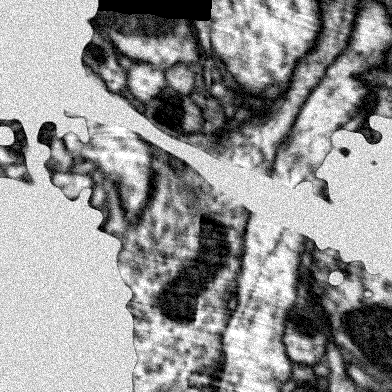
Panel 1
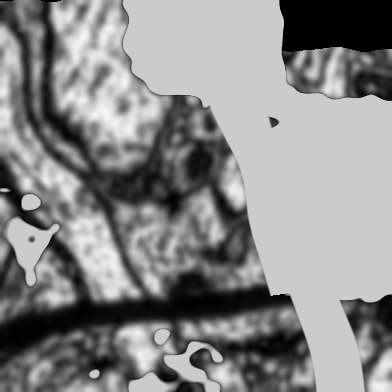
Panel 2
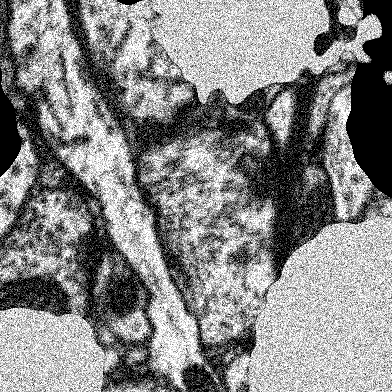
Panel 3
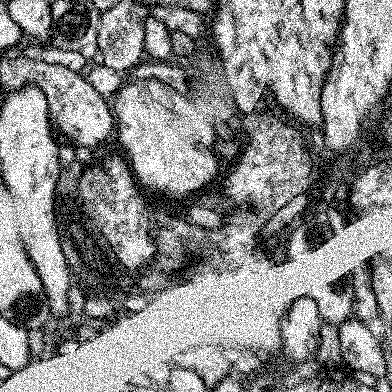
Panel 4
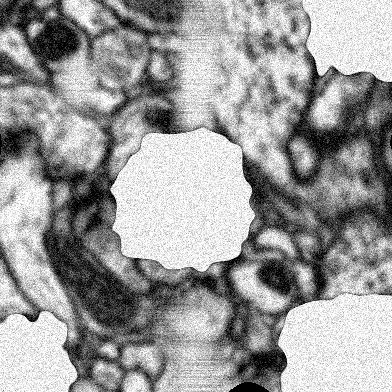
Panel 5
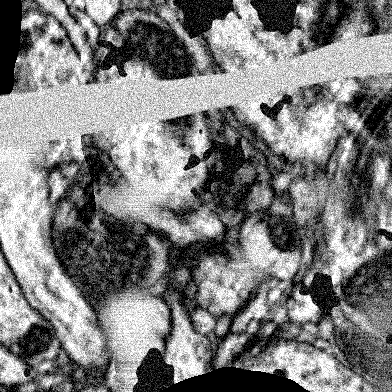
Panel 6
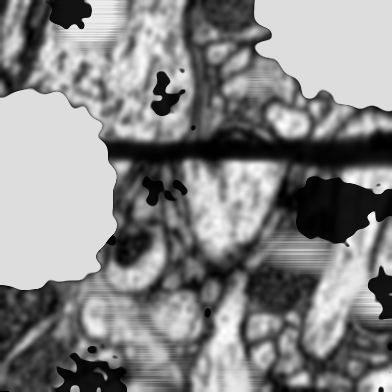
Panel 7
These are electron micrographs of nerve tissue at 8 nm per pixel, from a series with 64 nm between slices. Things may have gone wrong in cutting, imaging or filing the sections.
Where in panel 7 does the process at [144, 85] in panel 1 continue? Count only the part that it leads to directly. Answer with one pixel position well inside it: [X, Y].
[235, 89]

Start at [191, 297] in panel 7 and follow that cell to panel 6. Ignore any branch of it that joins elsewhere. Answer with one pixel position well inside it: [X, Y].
[223, 287]

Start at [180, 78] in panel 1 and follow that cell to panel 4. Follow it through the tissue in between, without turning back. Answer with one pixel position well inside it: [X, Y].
[187, 20]

